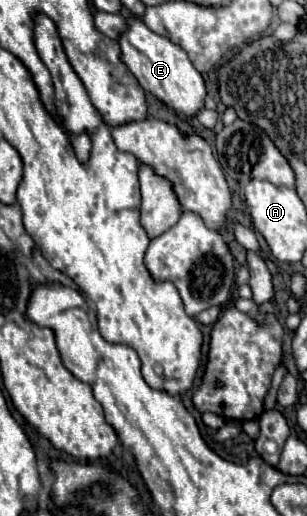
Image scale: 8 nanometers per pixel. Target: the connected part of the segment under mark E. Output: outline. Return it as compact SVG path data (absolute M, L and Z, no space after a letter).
M127 16L125 20L127 20L127 32L119 36L119 46L121 46L121 58L131 70L131 74L139 80L143 90L157 96L175 112L183 112L185 116L195 116L203 108L203 98L207 90L201 74L193 68L183 48L167 40L165 36L159 36L153 30L149 30L145 22L137 16Z

